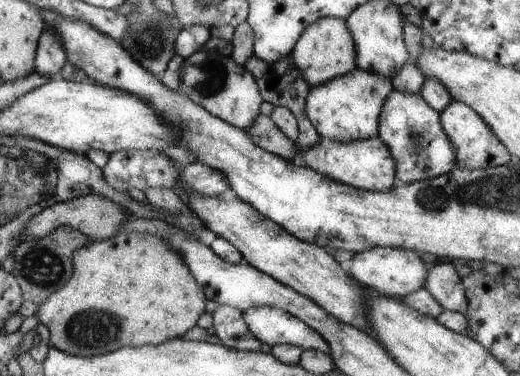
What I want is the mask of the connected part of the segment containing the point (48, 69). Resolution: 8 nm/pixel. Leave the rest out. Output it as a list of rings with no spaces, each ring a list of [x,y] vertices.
[[[45,27],[43,35],[39,37],[34,70],[37,75],[55,78],[66,62],[67,53],[63,49],[61,39],[49,27]]]

